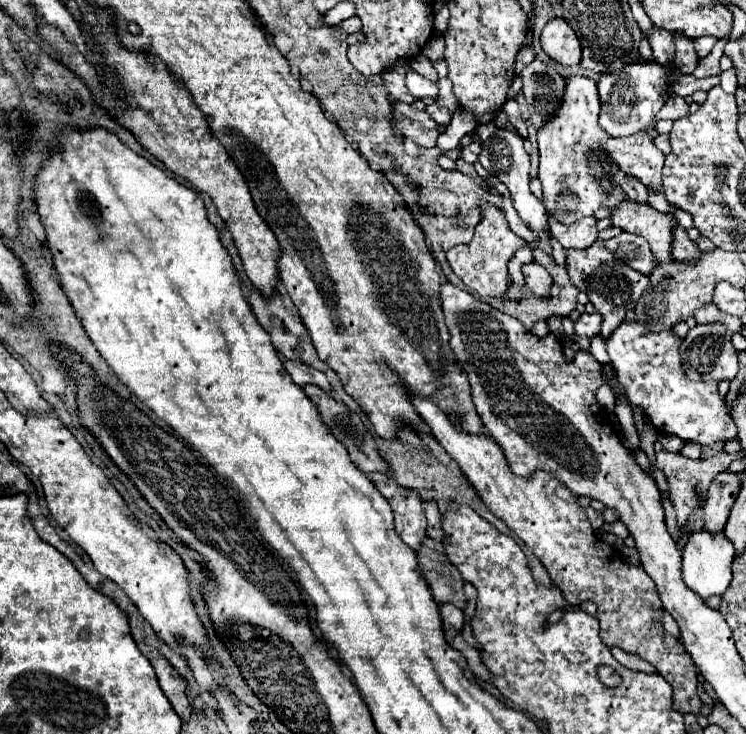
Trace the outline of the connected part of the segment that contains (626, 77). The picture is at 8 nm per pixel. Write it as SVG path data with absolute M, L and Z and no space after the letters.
M639 59L633 65L625 65L621 71L601 73L599 81L601 95L601 117L599 125L613 137L627 137L639 131L647 131L649 135L657 135L653 129L653 119L661 111L667 97L673 95L673 87L669 77L663 73L663 67L655 61Z

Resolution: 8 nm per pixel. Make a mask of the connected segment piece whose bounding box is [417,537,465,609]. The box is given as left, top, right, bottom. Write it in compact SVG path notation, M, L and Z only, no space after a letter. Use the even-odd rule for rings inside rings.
M425 537L421 549L417 551L417 561L421 575L425 577L437 603L453 603L455 607L465 607L463 579L459 571L445 559L443 543Z

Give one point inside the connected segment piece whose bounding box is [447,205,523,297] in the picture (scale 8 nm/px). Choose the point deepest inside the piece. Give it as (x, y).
(482, 264)

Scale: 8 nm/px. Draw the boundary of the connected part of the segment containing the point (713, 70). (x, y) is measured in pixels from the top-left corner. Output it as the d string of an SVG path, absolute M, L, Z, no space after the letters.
M729 35L723 37L723 39L719 39L719 41L715 43L715 47L711 49L711 53L697 63L697 67L695 67L695 71L693 71L693 77L711 77L711 75L719 75L719 73L721 73L721 69L719 69L719 59L721 59L721 55L723 55L723 47L725 47L727 41L729 41Z

